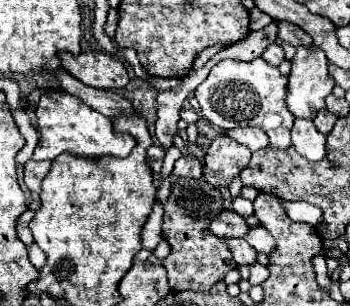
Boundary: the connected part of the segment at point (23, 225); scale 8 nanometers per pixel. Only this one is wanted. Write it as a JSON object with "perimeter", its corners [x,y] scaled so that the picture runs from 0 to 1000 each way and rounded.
{"perimeter":[[[71,686],[66,699],[60,699],[60,712],[54,712],[54,725],[49,725],[49,765],[54,765],[54,778],[77,797],[77,804],[89,804],[89,797],[100,797],[100,784],[94,784],[94,771],[89,771],[89,752],[83,752],[83,719],[94,712],[94,686]]]}

